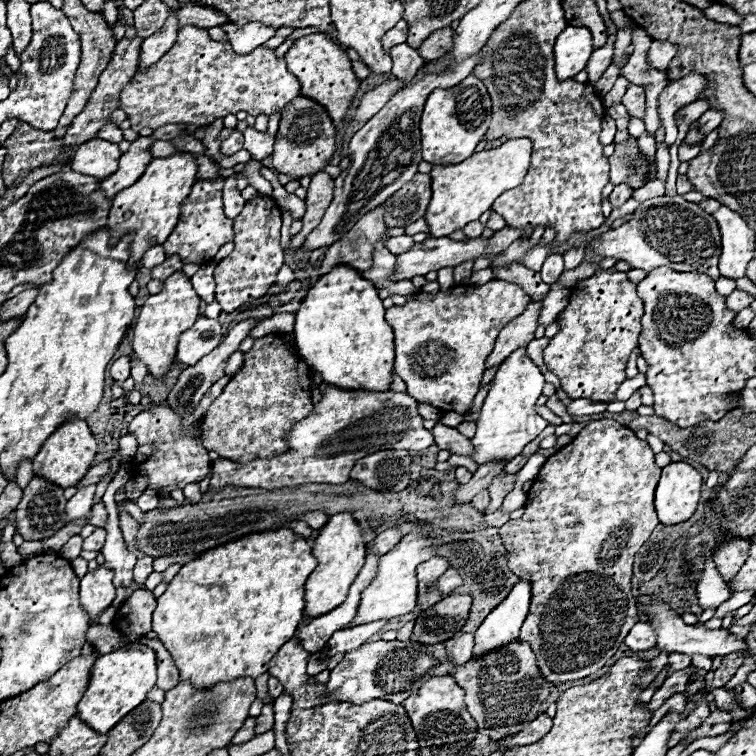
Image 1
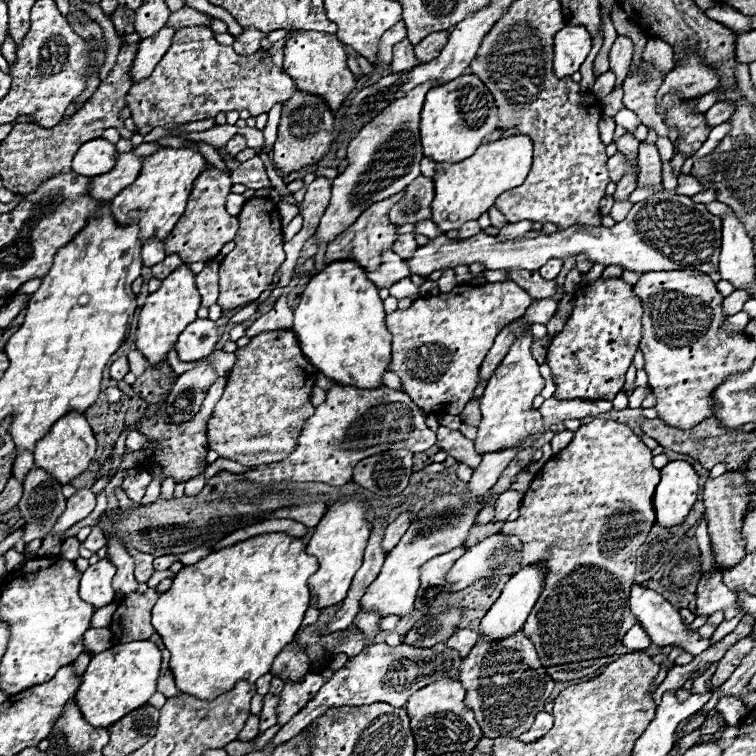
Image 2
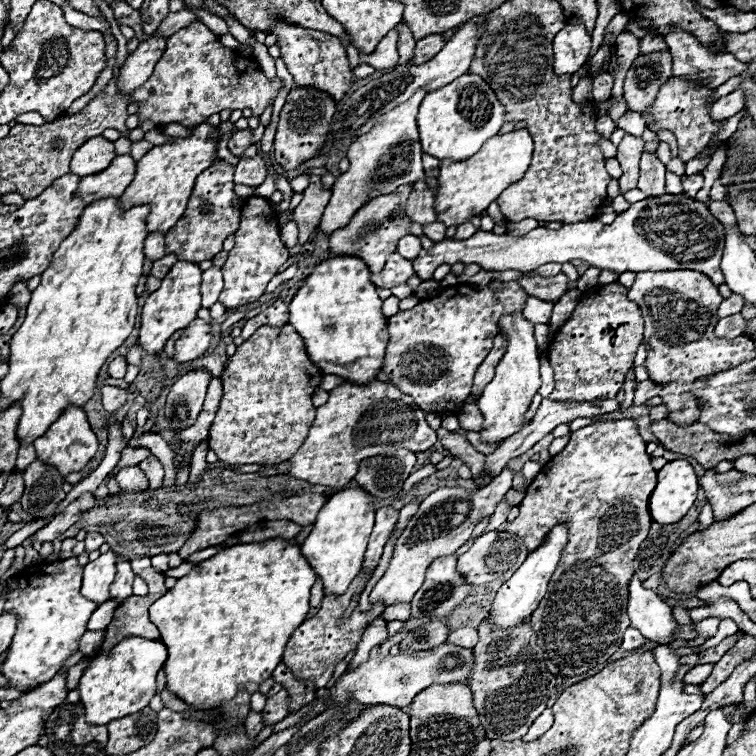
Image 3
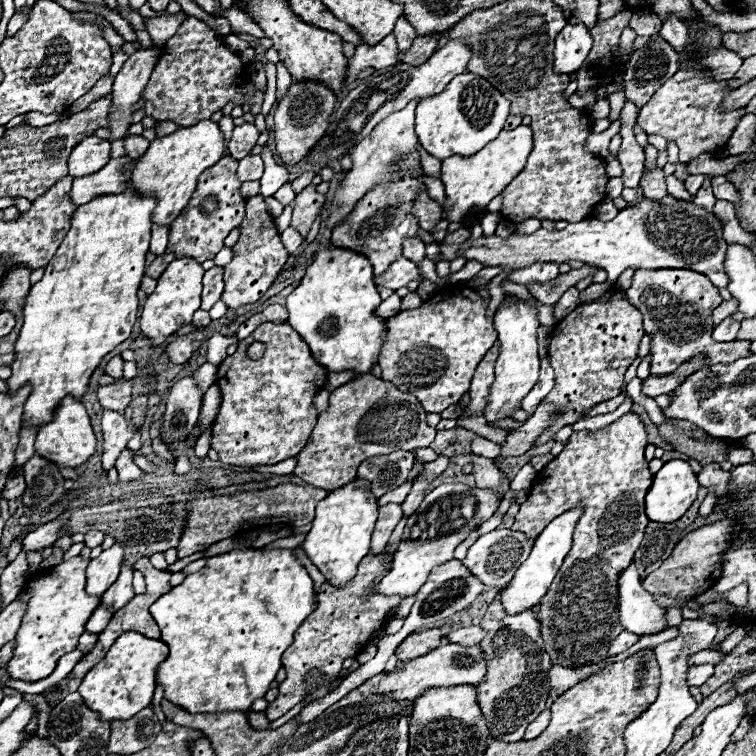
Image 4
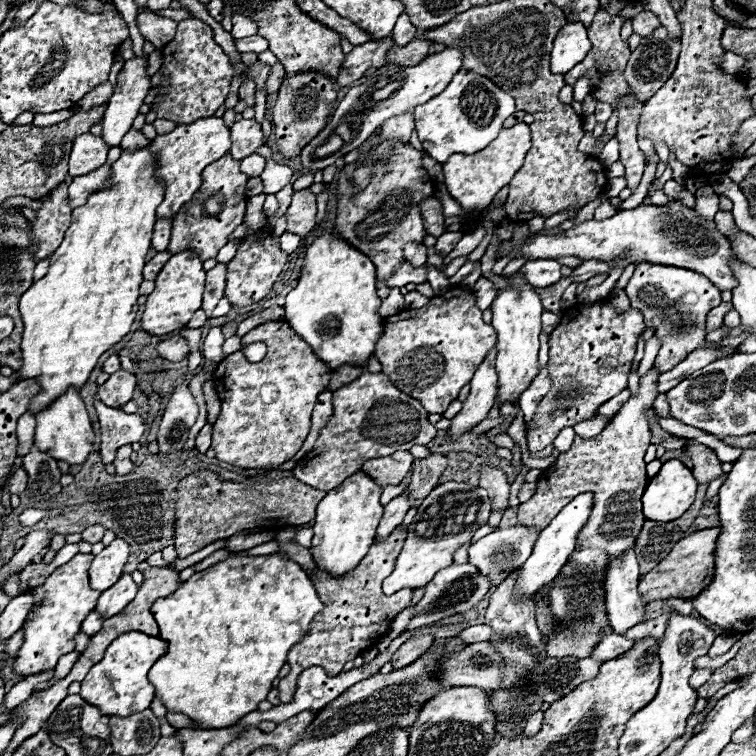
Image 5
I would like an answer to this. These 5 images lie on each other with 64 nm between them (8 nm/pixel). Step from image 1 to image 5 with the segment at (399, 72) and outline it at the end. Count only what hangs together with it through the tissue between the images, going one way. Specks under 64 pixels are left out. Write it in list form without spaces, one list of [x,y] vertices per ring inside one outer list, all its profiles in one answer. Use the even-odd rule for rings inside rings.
[[[402,12],[400,18],[398,18],[398,22],[396,22],[396,26],[394,26],[394,30],[392,30],[394,42],[400,44],[400,46],[404,46],[404,44],[408,44],[412,38],[416,38],[416,34],[418,34],[418,28],[412,26],[410,20],[408,20],[408,14]]]

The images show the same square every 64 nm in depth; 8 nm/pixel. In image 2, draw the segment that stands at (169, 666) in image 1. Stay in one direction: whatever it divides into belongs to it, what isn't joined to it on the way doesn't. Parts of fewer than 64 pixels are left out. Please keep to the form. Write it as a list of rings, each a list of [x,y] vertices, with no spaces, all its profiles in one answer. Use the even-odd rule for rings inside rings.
[[[168,670],[168,674],[166,676],[162,676],[160,680],[158,680],[158,692],[162,692],[166,698],[172,698],[174,694],[178,694],[178,690],[176,690],[176,684],[174,684],[174,680],[172,680],[172,672]]]

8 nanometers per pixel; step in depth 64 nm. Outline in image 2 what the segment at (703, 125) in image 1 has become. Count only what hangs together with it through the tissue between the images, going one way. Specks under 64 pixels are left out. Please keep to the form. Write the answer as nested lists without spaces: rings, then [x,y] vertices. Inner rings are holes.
[[[722,100],[722,102],[716,102],[708,112],[706,112],[706,118],[708,118],[708,124],[710,126],[718,126],[726,120],[732,118],[736,110],[736,104],[734,102],[728,102],[728,100]]]

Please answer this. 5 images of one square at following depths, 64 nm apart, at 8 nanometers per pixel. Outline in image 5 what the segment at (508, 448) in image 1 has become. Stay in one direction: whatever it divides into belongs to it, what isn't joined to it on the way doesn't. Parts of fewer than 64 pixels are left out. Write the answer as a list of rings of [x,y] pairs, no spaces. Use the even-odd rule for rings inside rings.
[[[514,272],[506,276],[510,282],[510,288],[498,290],[494,302],[492,302],[492,326],[498,334],[496,342],[496,372],[498,372],[498,398],[500,404],[506,400],[516,402],[518,396],[530,386],[534,376],[538,374],[538,336],[540,336],[540,314],[542,314],[542,300],[534,292],[534,286],[530,286],[524,280],[524,274]]]

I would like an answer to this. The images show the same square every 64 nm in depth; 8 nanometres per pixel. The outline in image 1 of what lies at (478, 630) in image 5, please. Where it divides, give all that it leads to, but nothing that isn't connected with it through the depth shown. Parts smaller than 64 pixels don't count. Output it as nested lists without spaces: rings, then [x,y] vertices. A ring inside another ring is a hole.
[[[460,632],[454,638],[446,640],[446,650],[454,658],[456,664],[464,664],[472,658],[472,646],[474,646],[474,634],[472,632]]]

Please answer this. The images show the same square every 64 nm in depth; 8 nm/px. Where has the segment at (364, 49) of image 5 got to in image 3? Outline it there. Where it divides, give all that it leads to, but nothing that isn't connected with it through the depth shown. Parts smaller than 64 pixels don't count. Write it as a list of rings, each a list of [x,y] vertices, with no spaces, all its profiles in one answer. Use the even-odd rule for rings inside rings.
[[[398,28],[390,30],[380,44],[376,46],[374,52],[364,54],[360,52],[360,64],[370,64],[376,70],[384,70],[384,68],[392,68],[398,64],[398,50],[396,50],[396,40],[398,40]]]

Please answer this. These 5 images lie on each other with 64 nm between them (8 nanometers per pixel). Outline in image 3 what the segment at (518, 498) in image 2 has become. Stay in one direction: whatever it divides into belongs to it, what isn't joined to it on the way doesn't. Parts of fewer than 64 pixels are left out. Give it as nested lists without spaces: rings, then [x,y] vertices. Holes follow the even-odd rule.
[[[504,497],[498,503],[494,514],[490,517],[486,528],[487,531],[496,530],[502,523],[504,523],[507,520],[510,509],[511,506],[506,503],[506,498]]]

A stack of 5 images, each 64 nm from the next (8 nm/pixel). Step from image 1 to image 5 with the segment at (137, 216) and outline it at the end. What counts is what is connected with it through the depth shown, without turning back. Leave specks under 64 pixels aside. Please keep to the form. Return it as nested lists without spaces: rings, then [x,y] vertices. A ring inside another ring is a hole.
[[[218,116],[200,118],[190,124],[178,124],[164,136],[156,136],[152,140],[152,148],[160,154],[158,174],[166,182],[166,196],[164,202],[158,206],[158,218],[172,218],[188,200],[192,200],[194,192],[198,192],[202,184],[202,170],[230,152],[230,128],[226,128],[224,120]]]

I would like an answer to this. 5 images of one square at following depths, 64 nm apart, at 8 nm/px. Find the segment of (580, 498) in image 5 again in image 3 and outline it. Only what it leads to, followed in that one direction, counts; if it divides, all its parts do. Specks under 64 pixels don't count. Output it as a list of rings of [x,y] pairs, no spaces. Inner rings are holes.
[[[562,522],[562,524],[556,524],[548,536],[544,538],[544,542],[528,554],[526,562],[514,572],[514,576],[502,584],[502,588],[498,590],[496,598],[494,598],[494,604],[492,604],[492,610],[490,610],[490,616],[488,620],[492,622],[492,626],[496,628],[504,628],[504,626],[512,626],[512,622],[520,622],[520,618],[528,618],[536,606],[540,604],[540,600],[544,598],[546,594],[546,586],[562,558],[562,552],[564,552],[564,546],[568,542],[568,524]]]

